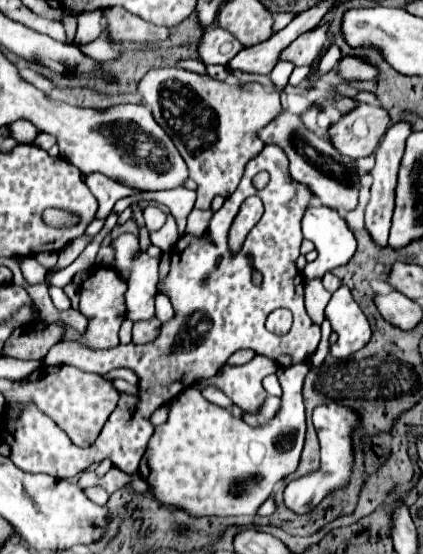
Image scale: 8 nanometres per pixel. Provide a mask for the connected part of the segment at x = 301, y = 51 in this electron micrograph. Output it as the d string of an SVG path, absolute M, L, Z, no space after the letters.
M328 25L300 35L290 47L286 47L286 51L282 51L280 59L292 61L294 65L310 65L314 57L320 53L322 45L326 43L326 31L328 31Z

